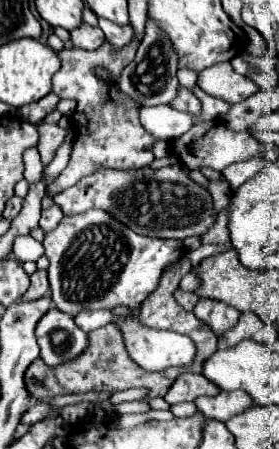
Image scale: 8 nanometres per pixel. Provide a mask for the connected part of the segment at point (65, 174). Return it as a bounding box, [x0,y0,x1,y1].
[49,40,155,194]

